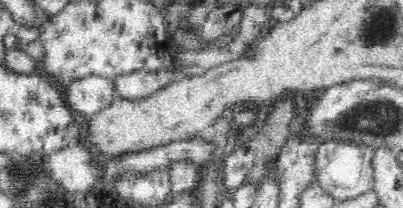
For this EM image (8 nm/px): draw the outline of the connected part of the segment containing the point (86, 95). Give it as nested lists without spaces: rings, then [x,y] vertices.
[[[88,75],[72,81],[68,84],[67,94],[70,108],[87,119],[107,108],[119,97],[115,77],[107,78],[99,75]]]

